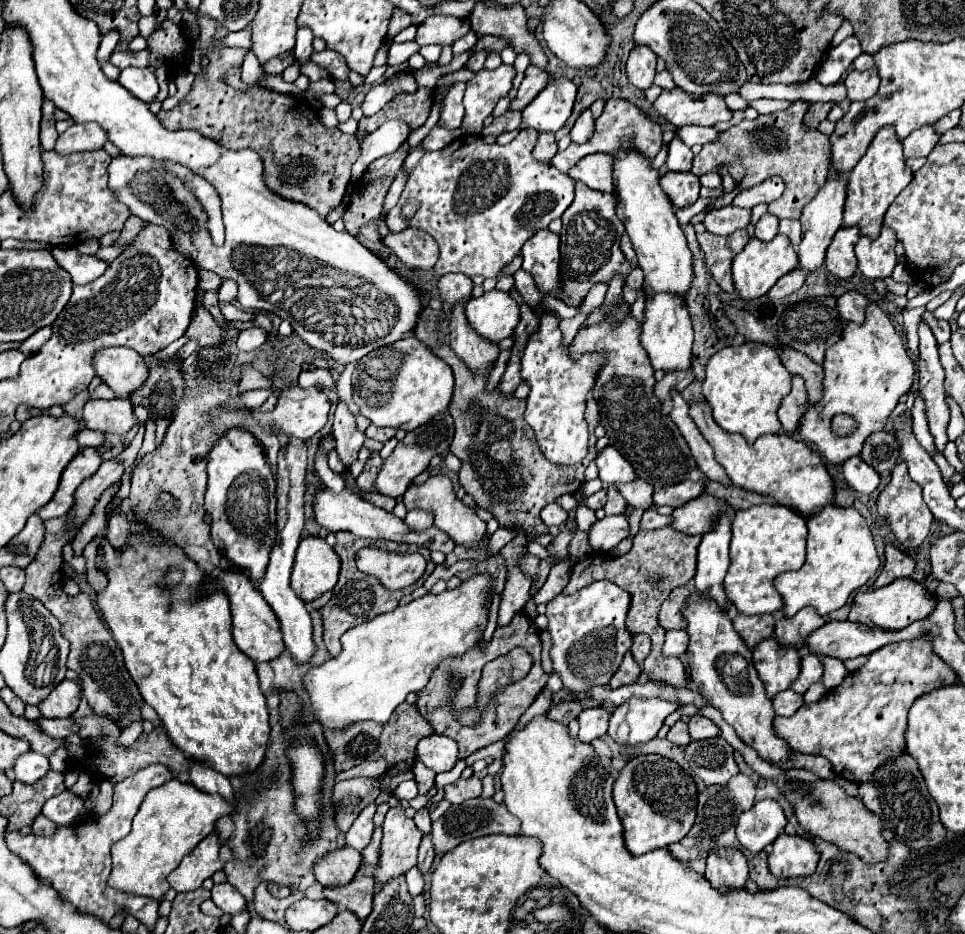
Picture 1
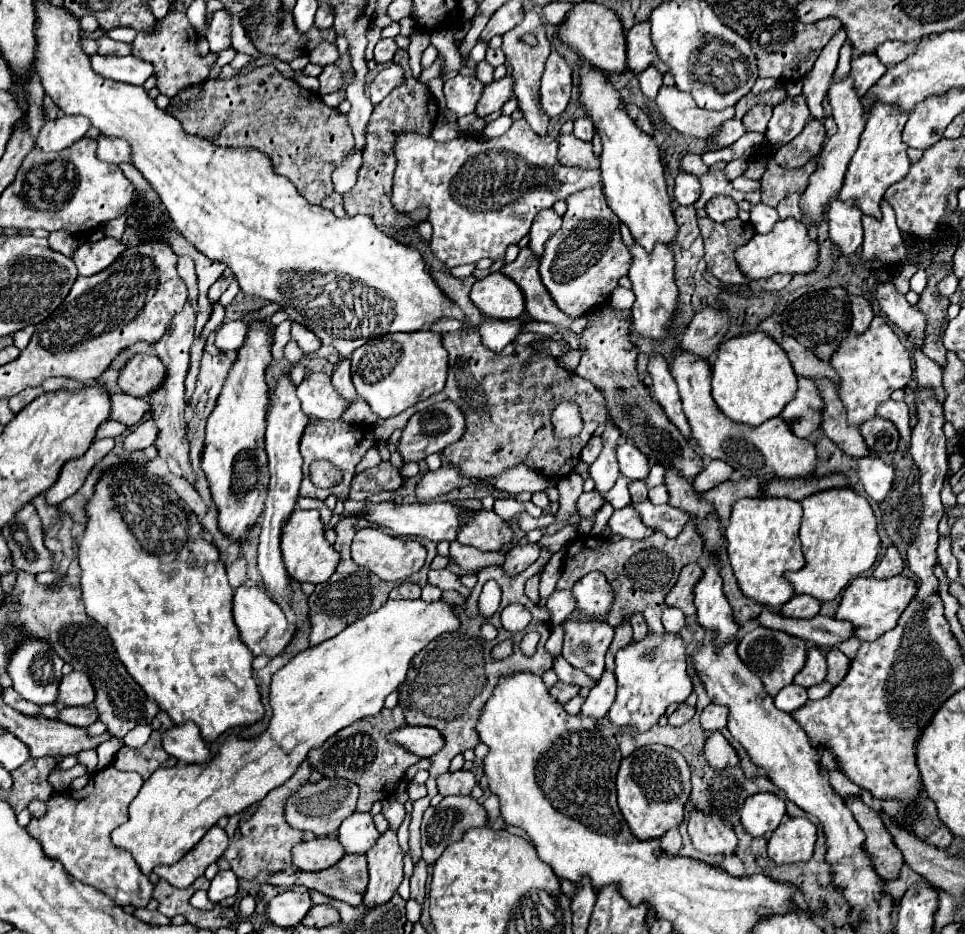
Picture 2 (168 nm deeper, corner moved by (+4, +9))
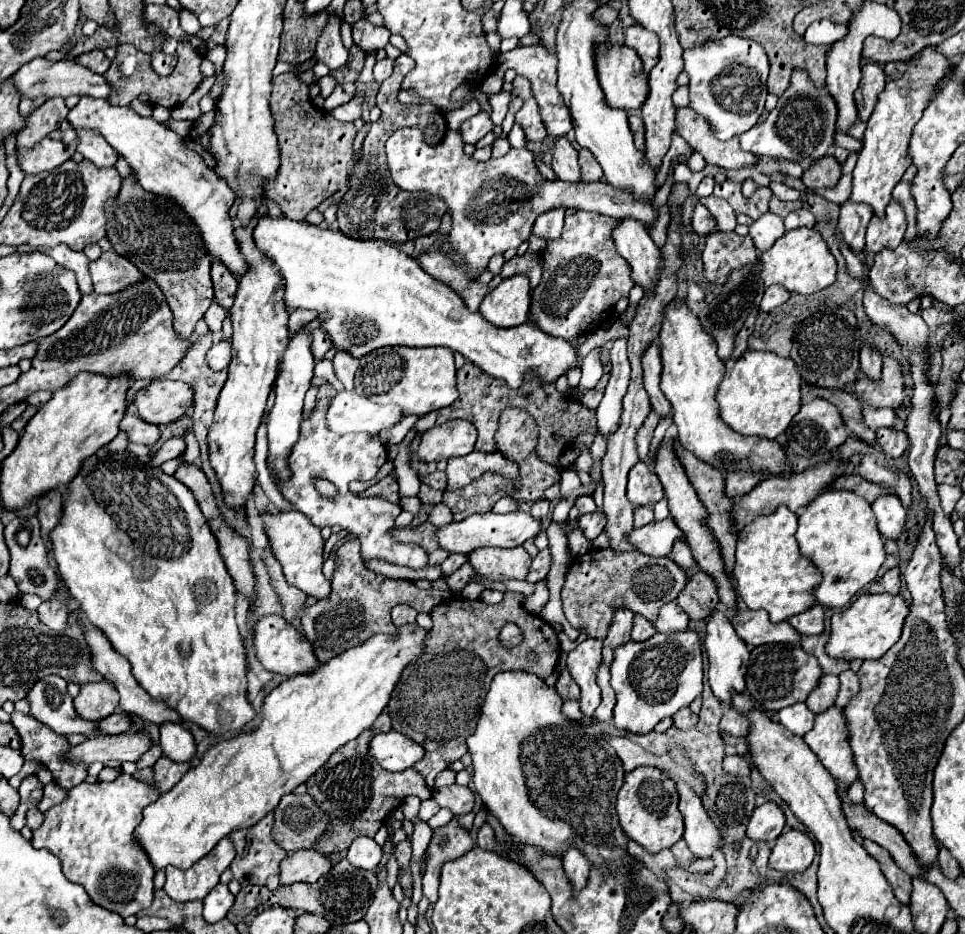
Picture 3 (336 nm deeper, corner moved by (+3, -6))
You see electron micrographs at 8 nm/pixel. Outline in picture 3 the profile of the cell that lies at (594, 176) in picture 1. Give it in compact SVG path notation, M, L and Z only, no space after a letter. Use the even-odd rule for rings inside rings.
M559 137L555 141L551 167L557 179L561 181L579 181L581 179L581 165L577 161L577 151L565 137Z

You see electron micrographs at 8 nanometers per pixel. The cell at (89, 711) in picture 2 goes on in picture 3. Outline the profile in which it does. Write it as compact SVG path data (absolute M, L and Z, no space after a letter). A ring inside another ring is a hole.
M115 711L113 715L97 721L97 731L101 735L119 735L129 731L129 715L125 711Z

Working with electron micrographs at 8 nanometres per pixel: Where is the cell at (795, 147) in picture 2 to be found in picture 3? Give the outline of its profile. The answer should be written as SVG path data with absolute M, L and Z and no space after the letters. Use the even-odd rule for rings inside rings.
M825 155L817 159L809 169L803 171L801 183L807 189L819 189L819 187L835 187L835 183L841 177L841 165L835 161L835 157Z

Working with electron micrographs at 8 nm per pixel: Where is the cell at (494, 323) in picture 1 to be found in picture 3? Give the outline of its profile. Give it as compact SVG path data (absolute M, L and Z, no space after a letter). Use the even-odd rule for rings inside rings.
M515 275L515 277L503 279L501 285L497 285L493 291L489 291L485 295L485 299L479 305L479 313L497 327L523 325L529 319L529 279L525 279L525 275Z

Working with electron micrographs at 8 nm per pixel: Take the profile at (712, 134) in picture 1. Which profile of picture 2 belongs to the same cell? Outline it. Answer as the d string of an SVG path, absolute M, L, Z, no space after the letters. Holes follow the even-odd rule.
M728 120L728 122L724 122L724 126L708 142L718 146L718 148L726 148L726 146L734 144L744 134L746 134L746 128L744 128L742 120Z

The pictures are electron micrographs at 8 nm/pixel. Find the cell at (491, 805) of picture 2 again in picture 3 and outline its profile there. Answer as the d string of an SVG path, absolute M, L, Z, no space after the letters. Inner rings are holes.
M485 823L477 832L476 844L482 849L491 851L495 845L495 835L492 827Z

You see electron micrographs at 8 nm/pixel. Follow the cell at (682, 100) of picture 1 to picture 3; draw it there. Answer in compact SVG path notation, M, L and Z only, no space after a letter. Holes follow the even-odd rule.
M689 107L677 109L675 133L679 133L691 145L691 149L701 153L703 159L711 165L719 165L727 169L741 169L757 161L753 153L741 151L737 137L729 141L719 141L713 135L709 123L701 115L693 113Z

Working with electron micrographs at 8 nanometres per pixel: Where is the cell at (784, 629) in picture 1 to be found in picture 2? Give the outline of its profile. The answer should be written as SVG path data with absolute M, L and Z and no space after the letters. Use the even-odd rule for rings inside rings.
M798 594L794 600L786 602L780 612L788 618L814 618L820 612L820 602L808 594Z

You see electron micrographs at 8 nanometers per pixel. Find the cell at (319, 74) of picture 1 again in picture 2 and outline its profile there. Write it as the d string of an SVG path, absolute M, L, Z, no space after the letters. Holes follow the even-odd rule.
M328 42L318 44L318 46L310 52L310 62L314 62L314 64L322 64L322 66L326 66L326 64L334 64L338 58L340 58L340 54L338 54L336 44L328 44Z

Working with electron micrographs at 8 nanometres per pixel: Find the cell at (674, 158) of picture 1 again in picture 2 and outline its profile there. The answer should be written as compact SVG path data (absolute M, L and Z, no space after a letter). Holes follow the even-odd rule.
M684 154L684 156L680 158L680 164L682 164L682 170L688 172L688 174L692 174L692 176L702 176L702 174L706 174L706 172L710 170L710 168L702 162L702 158L696 156L696 154Z

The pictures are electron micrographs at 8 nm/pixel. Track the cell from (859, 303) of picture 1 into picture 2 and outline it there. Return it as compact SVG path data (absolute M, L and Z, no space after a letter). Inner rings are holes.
M852 296L852 330L856 334L864 334L866 328L870 328L870 322L874 318L872 306L862 296Z

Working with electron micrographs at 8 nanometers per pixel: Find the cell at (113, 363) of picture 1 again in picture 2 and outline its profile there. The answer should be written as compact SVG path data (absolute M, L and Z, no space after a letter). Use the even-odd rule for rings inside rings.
M136 354L122 368L118 384L124 394L130 394L134 398L146 398L160 384L164 384L164 378L166 378L166 368L156 356Z

